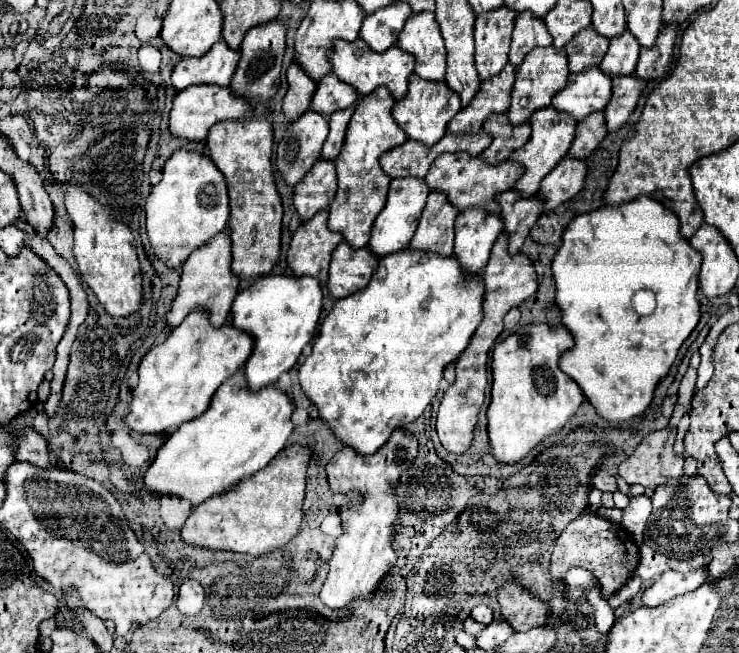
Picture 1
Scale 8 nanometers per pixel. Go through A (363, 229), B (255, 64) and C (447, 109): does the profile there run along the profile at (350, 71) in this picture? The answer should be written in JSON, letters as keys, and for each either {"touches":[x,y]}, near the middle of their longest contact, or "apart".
{"A":{"touches":[379,86]},"B":"apart","C":{"touches":[407,88]}}

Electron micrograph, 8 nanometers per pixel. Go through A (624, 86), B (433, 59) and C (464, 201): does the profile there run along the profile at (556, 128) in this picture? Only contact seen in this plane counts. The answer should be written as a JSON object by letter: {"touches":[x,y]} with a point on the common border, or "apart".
{"A":"apart","B":"apart","C":{"touches":[523,170]}}

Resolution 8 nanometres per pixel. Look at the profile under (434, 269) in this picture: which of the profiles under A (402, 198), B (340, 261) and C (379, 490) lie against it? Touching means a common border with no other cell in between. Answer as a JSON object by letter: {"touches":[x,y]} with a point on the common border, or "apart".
{"A":{"touches":[394,252]},"B":{"touches":[366,285]},"C":{"touches":[377,450]}}

